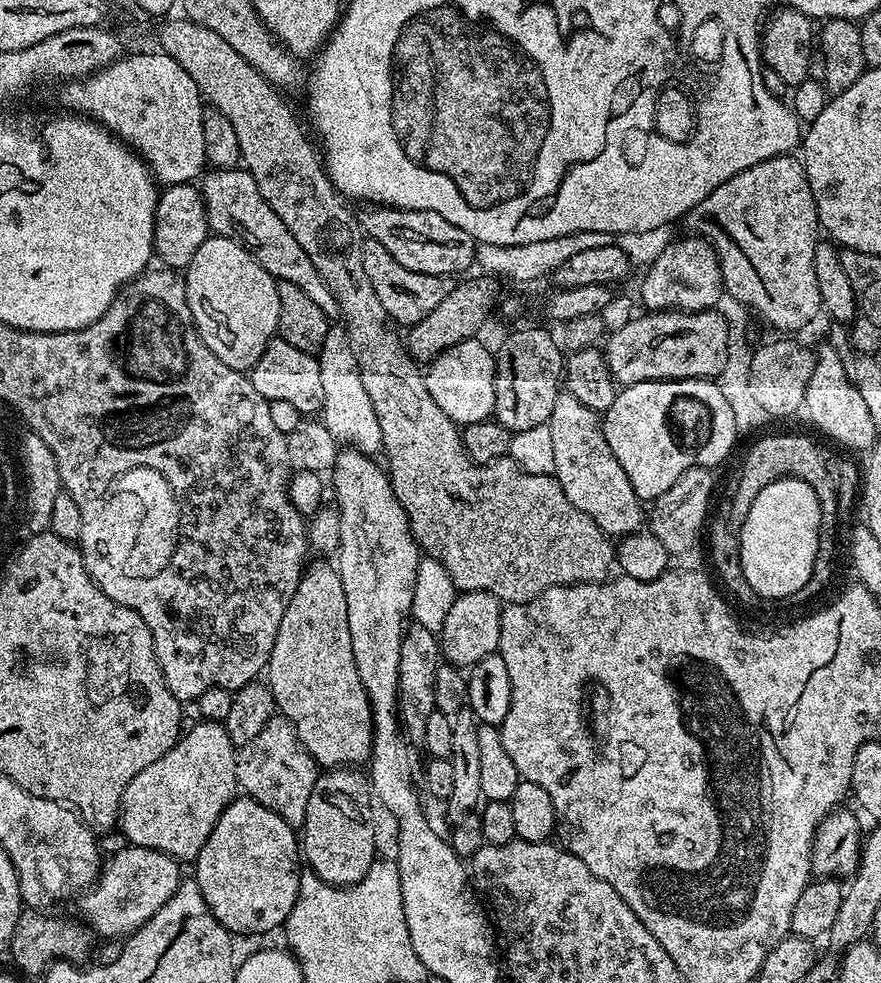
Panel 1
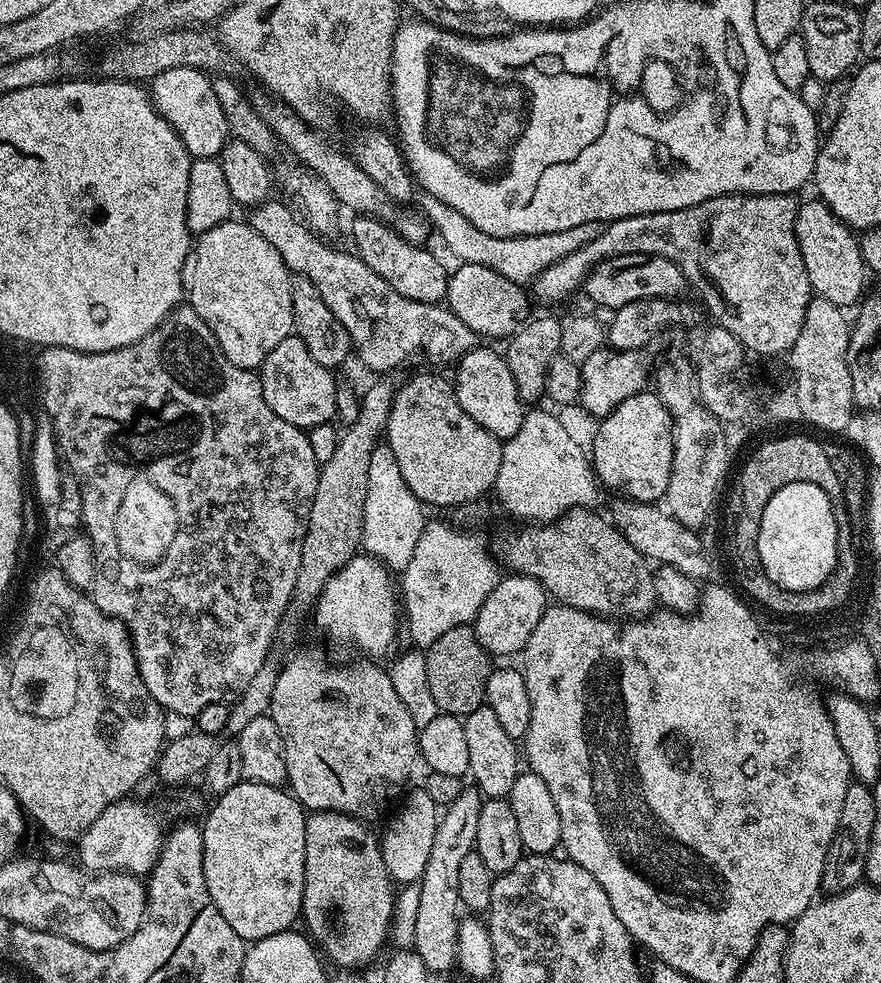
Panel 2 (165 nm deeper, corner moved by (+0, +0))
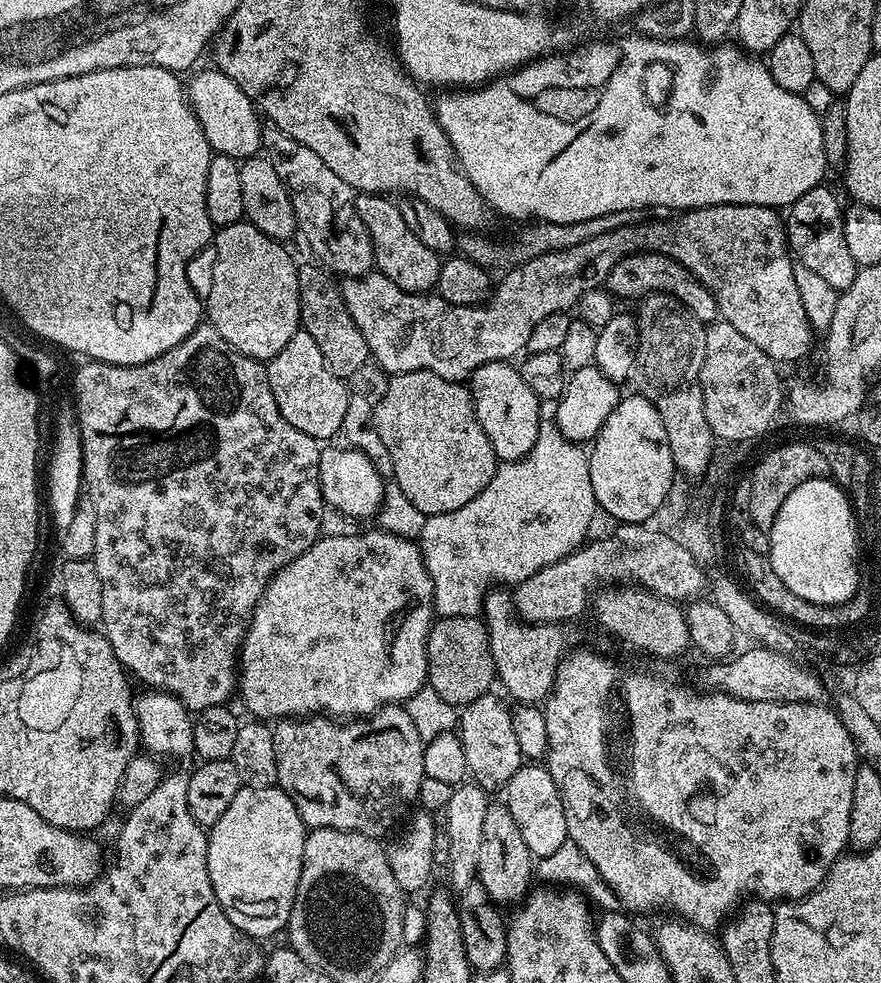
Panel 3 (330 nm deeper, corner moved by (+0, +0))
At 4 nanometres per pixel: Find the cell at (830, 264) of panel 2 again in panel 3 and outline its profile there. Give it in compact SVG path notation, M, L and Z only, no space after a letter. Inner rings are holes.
M827 186L806 190L802 198L790 205L786 212L786 235L793 257L799 263L810 266L810 270L815 270L826 282L830 282L830 286L843 290L854 282L858 265L846 247L844 208Z

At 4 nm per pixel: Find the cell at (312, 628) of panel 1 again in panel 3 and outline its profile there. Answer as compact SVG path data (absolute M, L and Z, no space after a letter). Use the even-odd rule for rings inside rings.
M388 704L372 713L367 718L356 718L351 722L337 722L332 718L285 718L272 728L274 738L274 754L278 762L278 778L276 784L291 798L302 822L309 829L337 828L347 832L361 832L367 836L383 837L383 832L388 832L400 819L409 815L408 807L417 803L420 787L424 781L424 746L425 742L418 736L417 727L404 706Z

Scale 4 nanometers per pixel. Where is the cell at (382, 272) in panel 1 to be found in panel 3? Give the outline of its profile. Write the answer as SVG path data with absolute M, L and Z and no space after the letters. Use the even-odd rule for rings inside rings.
M360 194L355 197L354 203L372 239L373 258L378 271L404 292L431 293L438 282L441 257L434 250L422 246L422 241L410 231L410 226L406 226L399 203L384 194Z

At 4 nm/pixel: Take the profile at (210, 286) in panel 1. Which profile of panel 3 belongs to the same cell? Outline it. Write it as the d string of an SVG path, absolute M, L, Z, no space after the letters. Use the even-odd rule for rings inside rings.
M241 222L219 229L214 236L216 261L212 264L212 285L206 292L206 320L234 350L261 362L273 360L294 338L300 328L300 295L298 294L298 264L292 261L285 245L272 240L250 223Z

